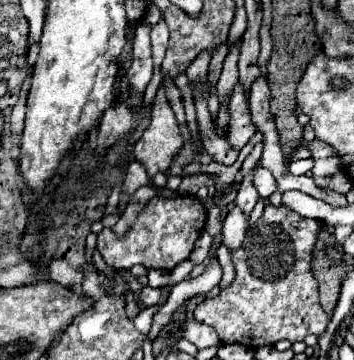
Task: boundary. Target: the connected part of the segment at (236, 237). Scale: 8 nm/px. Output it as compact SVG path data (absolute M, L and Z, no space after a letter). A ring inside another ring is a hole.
M238 208L230 210L228 216L226 216L226 220L224 220L224 230L222 230L224 240L222 240L222 244L224 244L230 252L238 250L240 244L242 244L242 240L244 240L246 228L248 228L248 218L246 218L244 214L240 214Z

